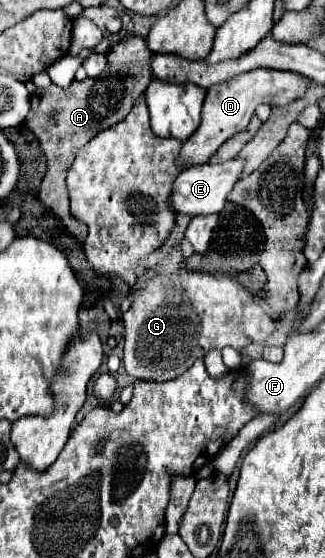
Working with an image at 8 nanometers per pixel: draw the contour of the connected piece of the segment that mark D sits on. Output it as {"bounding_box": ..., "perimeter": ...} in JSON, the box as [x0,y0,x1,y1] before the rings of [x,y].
{"bounding_box":[179,69,309,167],"perimeter":[[[253,69],[229,79],[227,83],[209,87],[203,103],[201,125],[185,141],[183,151],[179,155],[179,163],[183,167],[207,163],[209,157],[221,147],[223,141],[227,141],[233,133],[239,133],[247,127],[257,105],[267,103],[271,107],[285,107],[295,99],[303,97],[307,91],[309,91],[309,79],[305,75],[293,73],[293,71],[275,71],[275,69]]]}

